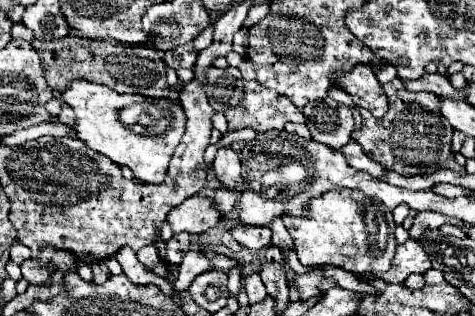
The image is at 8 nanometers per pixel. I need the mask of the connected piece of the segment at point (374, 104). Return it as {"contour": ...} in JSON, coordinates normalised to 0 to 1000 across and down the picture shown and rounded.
{"contour":[[[758,203],[728,228],[703,228],[703,259],[741,304],[749,335],[779,348],[787,367],[813,361],[813,310],[779,209]]]}

